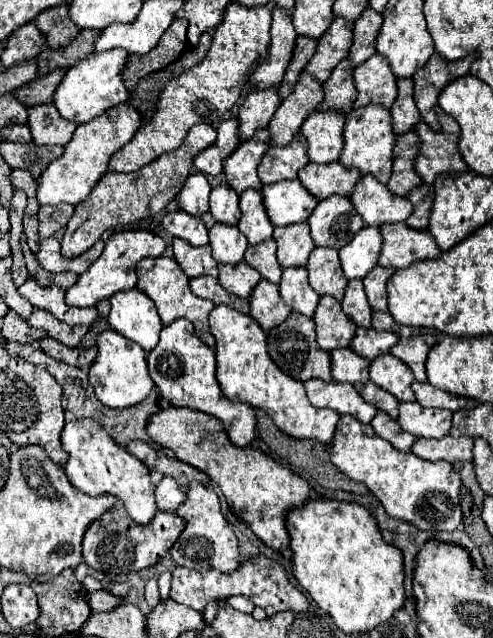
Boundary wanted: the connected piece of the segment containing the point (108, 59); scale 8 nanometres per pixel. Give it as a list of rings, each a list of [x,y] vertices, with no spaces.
[[[113,48],[109,52],[95,52],[89,58],[85,58],[85,62],[79,62],[77,66],[69,68],[63,82],[59,84],[59,88],[55,92],[55,100],[53,100],[53,104],[57,106],[61,116],[75,124],[85,124],[85,122],[93,120],[95,116],[103,114],[105,110],[127,102],[129,92],[121,80],[121,72],[125,68],[127,58],[129,58],[127,50]]]

